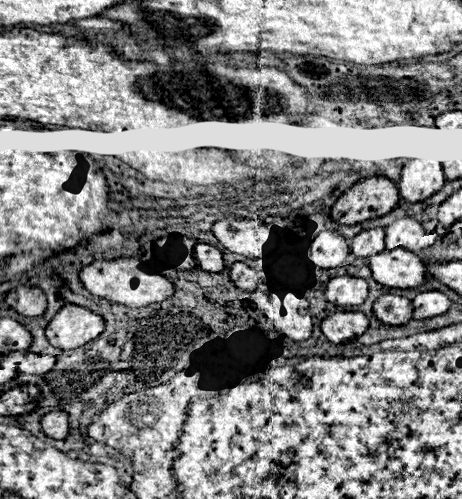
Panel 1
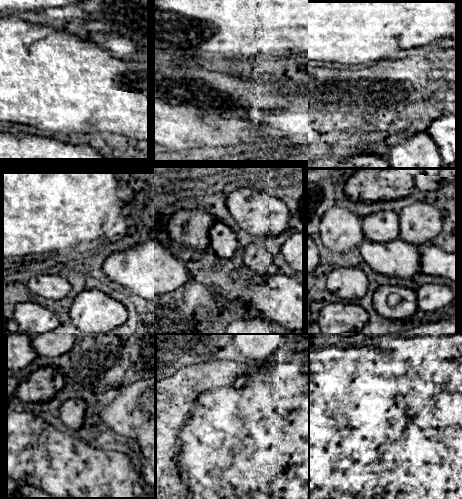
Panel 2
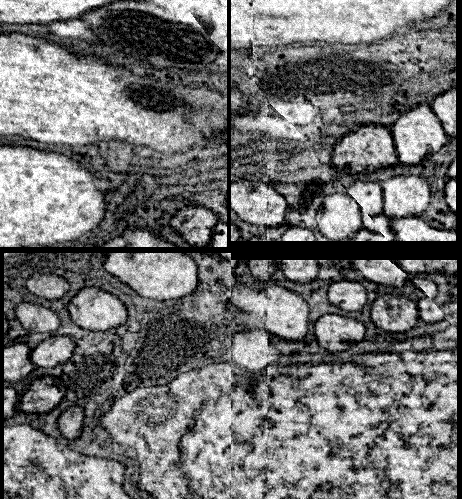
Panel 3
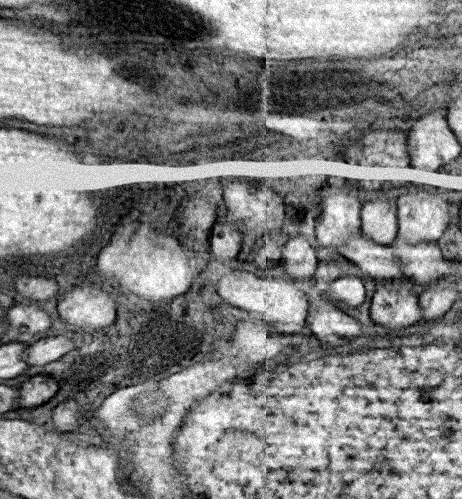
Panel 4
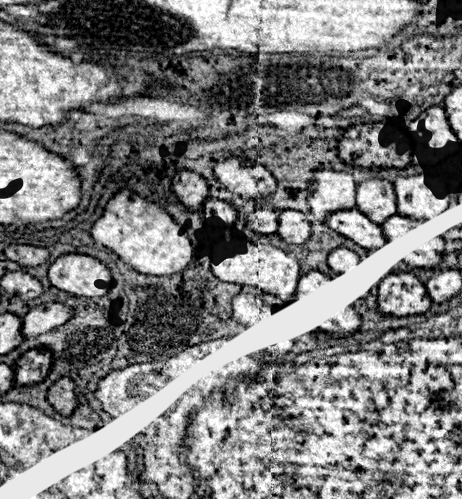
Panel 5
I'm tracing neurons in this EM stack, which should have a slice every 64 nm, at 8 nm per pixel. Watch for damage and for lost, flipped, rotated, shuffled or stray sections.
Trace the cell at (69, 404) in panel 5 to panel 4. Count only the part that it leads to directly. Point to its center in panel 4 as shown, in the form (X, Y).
(66, 417)

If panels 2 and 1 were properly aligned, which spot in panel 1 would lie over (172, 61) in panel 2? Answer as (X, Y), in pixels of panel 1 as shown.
(170, 60)

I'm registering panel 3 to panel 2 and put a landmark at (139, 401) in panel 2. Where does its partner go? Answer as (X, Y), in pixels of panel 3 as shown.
(132, 413)

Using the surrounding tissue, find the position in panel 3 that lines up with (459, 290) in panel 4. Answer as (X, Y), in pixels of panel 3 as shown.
(446, 275)

